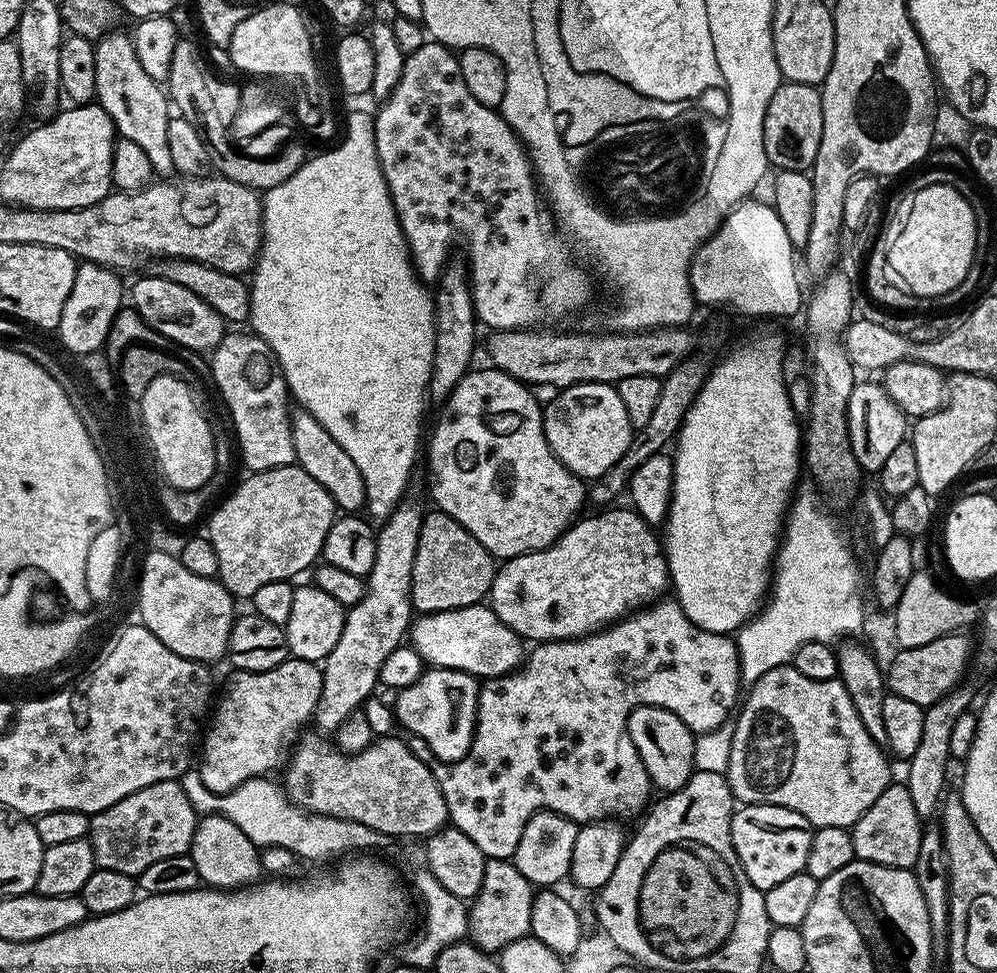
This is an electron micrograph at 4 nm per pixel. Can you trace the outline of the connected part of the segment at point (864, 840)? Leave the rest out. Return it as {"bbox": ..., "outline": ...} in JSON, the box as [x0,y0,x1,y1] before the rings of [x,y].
{"bbox":[850,783,922,869],"outline":[[[889,783],[882,794],[878,794],[874,806],[858,818],[850,831],[854,842],[854,854],[856,859],[874,862],[891,868],[915,869],[918,862],[918,850],[920,849],[920,834],[922,821],[918,810],[914,810],[914,802],[910,798],[910,790],[907,783]]]}

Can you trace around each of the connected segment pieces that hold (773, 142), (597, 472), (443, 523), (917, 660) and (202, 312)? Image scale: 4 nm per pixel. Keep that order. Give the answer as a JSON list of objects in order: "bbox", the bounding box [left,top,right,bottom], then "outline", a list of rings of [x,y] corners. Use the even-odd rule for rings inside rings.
[{"bbox":[764,83,822,172],"outline":[[[781,83],[780,88],[766,104],[764,119],[764,147],[766,158],[773,169],[785,172],[808,172],[814,158],[818,158],[818,146],[822,142],[822,98],[820,88],[814,84]]]},{"bbox":[543,384,633,482],"outline":[[[572,384],[561,388],[549,404],[543,405],[544,433],[552,453],[557,456],[575,476],[585,482],[600,479],[632,441],[633,428],[626,418],[626,406],[611,384]]]},{"bbox":[412,510,498,613],"outline":[[[432,510],[423,517],[414,555],[412,606],[417,613],[441,612],[479,604],[491,593],[498,564],[454,518]]]},{"bbox":[886,634,974,708],"outline":[[[953,634],[934,638],[926,646],[900,648],[893,658],[892,665],[886,668],[886,688],[891,695],[907,698],[920,708],[929,708],[946,693],[951,692],[965,679],[964,671],[968,668],[968,655],[973,655],[974,648],[964,634]]]},{"bbox":[130,274,226,354],"outline":[[[149,274],[130,288],[130,304],[154,331],[165,336],[173,345],[180,344],[181,349],[189,348],[204,354],[215,350],[220,345],[220,339],[226,335],[225,320],[210,310],[198,294],[190,294],[186,286],[178,286],[178,282],[170,282],[155,274]]]}]

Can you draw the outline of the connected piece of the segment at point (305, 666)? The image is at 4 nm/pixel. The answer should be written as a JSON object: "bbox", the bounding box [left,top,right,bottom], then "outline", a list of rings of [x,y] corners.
{"bbox":[198,658,321,795],"outline":[[[289,658],[265,672],[231,673],[224,693],[215,701],[198,752],[198,769],[208,790],[226,795],[247,779],[267,777],[275,768],[285,767],[290,749],[305,731],[304,723],[313,719],[318,706],[321,669],[319,663]]]}

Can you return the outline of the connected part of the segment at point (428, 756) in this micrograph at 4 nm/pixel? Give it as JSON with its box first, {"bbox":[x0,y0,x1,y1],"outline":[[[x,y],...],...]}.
{"bbox":[406,598,742,860],"outline":[[[661,598],[656,603],[648,605],[647,608],[642,608],[639,612],[616,621],[615,624],[609,624],[607,628],[599,632],[592,632],[589,636],[580,636],[577,640],[545,640],[537,643],[533,648],[536,649],[533,652],[531,649],[527,653],[526,659],[516,671],[485,679],[480,684],[476,733],[470,750],[458,762],[447,764],[435,759],[430,746],[426,746],[422,738],[409,735],[406,740],[408,749],[422,763],[427,764],[428,769],[434,774],[446,798],[451,827],[462,830],[462,834],[466,834],[466,838],[470,838],[470,842],[474,842],[474,846],[478,846],[478,850],[482,850],[485,858],[490,860],[512,859],[514,850],[518,846],[518,838],[522,838],[522,830],[526,830],[526,822],[530,822],[530,818],[536,812],[556,812],[567,820],[575,820],[577,825],[583,826],[593,820],[615,817],[615,812],[636,812],[649,803],[650,781],[646,774],[646,766],[642,766],[642,758],[628,733],[628,719],[638,706],[658,706],[670,710],[670,714],[678,714],[678,718],[686,722],[686,726],[693,734],[699,734],[725,727],[733,719],[738,708],[738,701],[742,696],[740,649],[737,648],[735,639],[722,632],[702,630],[697,624],[690,622],[690,618],[686,618],[682,606],[675,598]]]}

